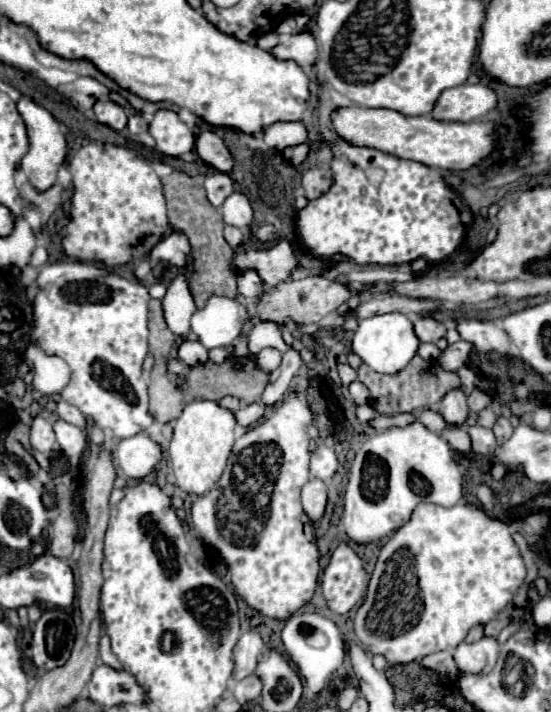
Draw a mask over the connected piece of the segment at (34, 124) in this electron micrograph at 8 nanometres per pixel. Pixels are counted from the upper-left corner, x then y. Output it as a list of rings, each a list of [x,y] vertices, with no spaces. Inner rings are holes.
[[[27,96],[19,98],[17,110],[19,110],[19,114],[21,114],[21,118],[23,118],[25,126],[27,126],[27,138],[29,138],[29,150],[21,158],[21,170],[27,174],[29,182],[37,190],[47,190],[49,186],[55,184],[57,170],[59,170],[59,166],[67,158],[67,140],[65,140],[65,134],[61,132],[59,120],[49,110],[45,110],[41,104],[31,102]]]

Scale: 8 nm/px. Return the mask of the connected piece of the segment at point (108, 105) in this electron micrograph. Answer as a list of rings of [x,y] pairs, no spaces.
[[[99,100],[95,106],[93,106],[93,112],[97,116],[97,120],[117,132],[121,132],[125,126],[127,126],[127,114],[125,110],[111,102],[111,100]]]

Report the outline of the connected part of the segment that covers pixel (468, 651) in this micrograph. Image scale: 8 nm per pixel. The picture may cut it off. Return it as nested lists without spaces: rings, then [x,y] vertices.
[[[483,636],[481,640],[477,640],[473,644],[461,642],[453,652],[455,664],[465,674],[487,674],[487,672],[491,672],[491,668],[497,662],[497,656],[499,656],[499,642],[491,636]]]

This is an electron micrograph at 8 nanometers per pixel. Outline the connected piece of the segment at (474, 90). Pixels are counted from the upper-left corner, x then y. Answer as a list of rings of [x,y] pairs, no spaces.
[[[461,84],[445,90],[435,108],[435,120],[451,120],[451,122],[471,122],[489,114],[497,106],[497,94],[493,88],[485,84]]]

